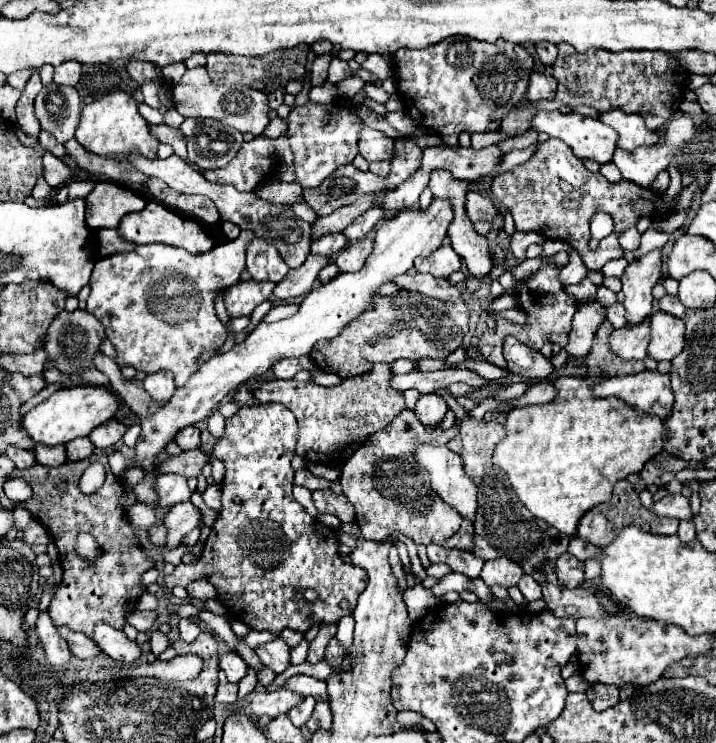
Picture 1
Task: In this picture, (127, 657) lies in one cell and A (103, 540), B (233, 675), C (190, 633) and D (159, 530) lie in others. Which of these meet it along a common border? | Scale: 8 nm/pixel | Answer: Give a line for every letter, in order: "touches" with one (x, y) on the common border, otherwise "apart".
A: touches (105, 624)
B: apart
C: apart
D: apart

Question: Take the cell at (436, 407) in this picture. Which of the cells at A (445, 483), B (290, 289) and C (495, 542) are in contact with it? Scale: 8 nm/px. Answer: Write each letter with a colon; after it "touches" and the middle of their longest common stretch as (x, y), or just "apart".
A: apart
B: apart
C: touches (442, 399)

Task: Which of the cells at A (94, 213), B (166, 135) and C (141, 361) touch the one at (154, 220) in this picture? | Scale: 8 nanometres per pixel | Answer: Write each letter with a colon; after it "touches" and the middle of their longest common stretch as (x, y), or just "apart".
A: touches (131, 213)
B: apart
C: touches (178, 247)

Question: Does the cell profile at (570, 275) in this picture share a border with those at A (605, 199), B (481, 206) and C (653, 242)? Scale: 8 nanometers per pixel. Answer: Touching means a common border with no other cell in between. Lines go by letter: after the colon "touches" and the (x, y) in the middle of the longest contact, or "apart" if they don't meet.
A: touches (582, 258)
B: apart
C: apart

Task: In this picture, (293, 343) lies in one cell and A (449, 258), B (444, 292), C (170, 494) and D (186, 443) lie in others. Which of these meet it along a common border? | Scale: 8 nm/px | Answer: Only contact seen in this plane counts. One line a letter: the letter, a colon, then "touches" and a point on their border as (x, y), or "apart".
A: touches (426, 256)
B: touches (398, 275)
C: touches (156, 491)
D: touches (184, 427)

